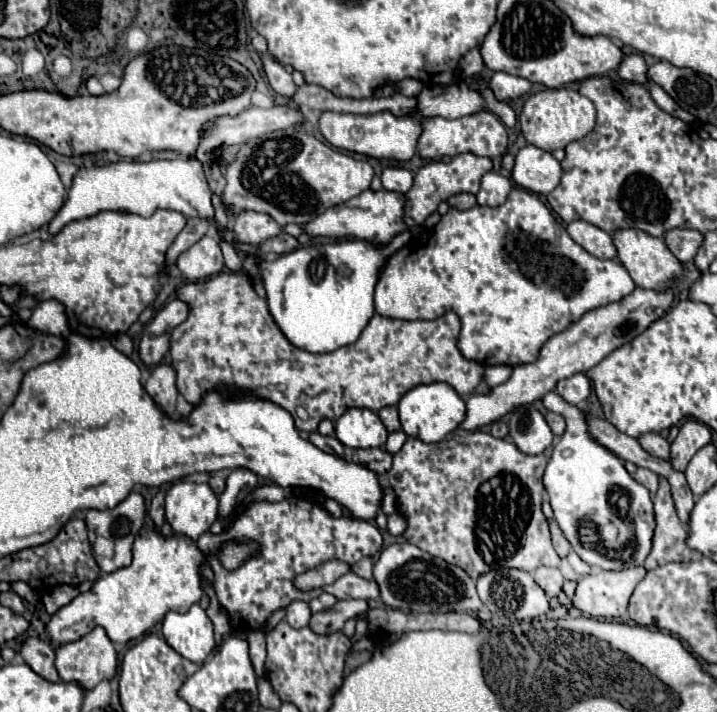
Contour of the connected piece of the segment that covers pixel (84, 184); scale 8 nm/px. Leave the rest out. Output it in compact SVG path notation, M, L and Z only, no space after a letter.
M176 158L176 160L152 160L152 162L138 162L138 160L118 160L106 164L102 168L88 166L80 168L74 178L72 188L68 190L68 198L56 218L48 224L48 234L58 234L68 222L82 220L94 216L102 210L122 210L134 212L142 216L154 214L158 208L168 208L182 212L188 218L204 218L214 222L214 206L210 202L210 188L204 176L202 162L196 158Z

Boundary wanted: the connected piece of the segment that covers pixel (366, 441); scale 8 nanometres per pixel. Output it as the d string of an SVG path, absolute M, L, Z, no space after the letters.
M348 408L335 423L335 436L348 448L384 446L388 430L376 412L368 408Z

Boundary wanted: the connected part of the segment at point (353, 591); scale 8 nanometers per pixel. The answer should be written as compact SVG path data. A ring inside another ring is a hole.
M352 570L344 576L340 576L334 584L326 586L326 592L334 594L338 600L346 598L362 598L362 600L376 600L378 598L378 584L372 580L364 580Z

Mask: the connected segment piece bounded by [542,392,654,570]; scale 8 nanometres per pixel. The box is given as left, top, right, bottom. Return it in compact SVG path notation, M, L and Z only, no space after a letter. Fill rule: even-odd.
M550 392L542 398L544 406L556 414L560 414L566 420L566 430L564 434L558 438L560 442L554 444L552 448L552 456L548 460L546 472L544 472L544 490L548 492L550 498L550 506L554 510L554 520L560 526L562 534L566 536L566 540L572 544L574 552L592 566L600 566L602 570L624 570L630 566L642 566L646 556L650 554L650 542L652 542L652 534L654 534L654 508L652 508L652 500L648 490L638 484L624 468L622 460L610 452L608 448L604 448L602 444L598 444L590 432L588 432L588 424L586 424L586 414L578 408L572 406L568 402L564 402L556 392ZM616 486L620 486L622 490L628 492L630 498L630 510L628 510L628 518L620 518L618 510L616 510Z

